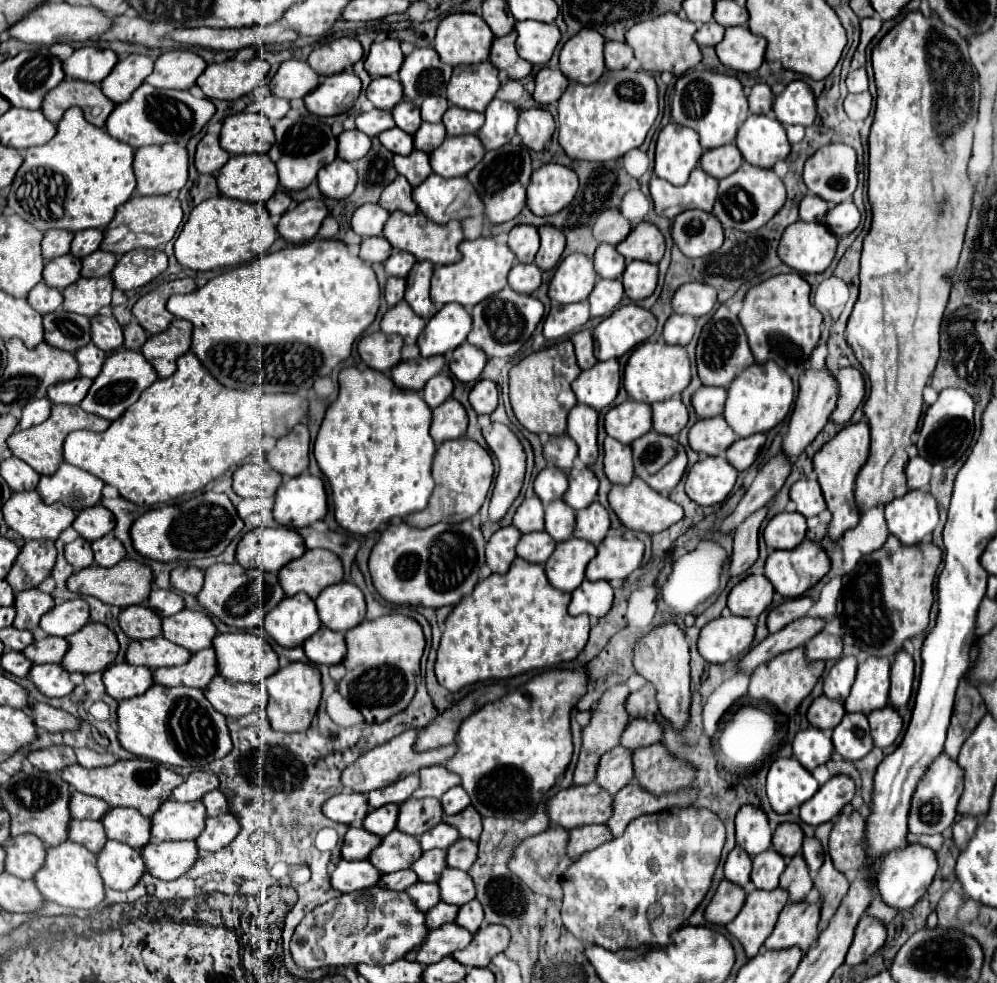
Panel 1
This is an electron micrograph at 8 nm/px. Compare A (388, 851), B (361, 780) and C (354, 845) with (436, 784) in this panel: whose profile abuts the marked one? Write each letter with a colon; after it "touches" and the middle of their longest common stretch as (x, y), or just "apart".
A: apart
B: touches (429, 765)
C: apart

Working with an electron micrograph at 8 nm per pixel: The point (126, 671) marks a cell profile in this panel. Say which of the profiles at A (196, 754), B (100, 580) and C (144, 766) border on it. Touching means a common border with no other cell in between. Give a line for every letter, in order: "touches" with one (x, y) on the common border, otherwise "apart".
A: touches (138, 694)
B: apart
C: apart

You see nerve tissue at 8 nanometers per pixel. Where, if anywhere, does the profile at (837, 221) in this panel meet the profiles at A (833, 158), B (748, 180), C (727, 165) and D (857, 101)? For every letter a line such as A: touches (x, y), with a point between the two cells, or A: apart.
A: touches (840, 202)
B: apart
C: apart
D: apart

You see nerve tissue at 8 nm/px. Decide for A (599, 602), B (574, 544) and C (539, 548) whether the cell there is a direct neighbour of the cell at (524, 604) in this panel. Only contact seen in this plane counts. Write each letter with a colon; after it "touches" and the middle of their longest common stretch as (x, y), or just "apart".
A: touches (572, 614)
B: touches (552, 584)
C: touches (529, 561)

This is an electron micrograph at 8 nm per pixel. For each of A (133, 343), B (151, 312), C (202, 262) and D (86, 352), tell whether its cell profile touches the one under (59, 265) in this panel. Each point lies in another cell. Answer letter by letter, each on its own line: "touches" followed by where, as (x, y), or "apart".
A: apart
B: apart
C: apart
D: apart

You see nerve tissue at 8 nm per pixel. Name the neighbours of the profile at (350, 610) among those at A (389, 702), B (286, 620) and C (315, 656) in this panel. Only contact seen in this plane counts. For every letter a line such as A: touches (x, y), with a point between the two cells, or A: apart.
A: touches (354, 626)
B: touches (317, 613)
C: touches (333, 630)

